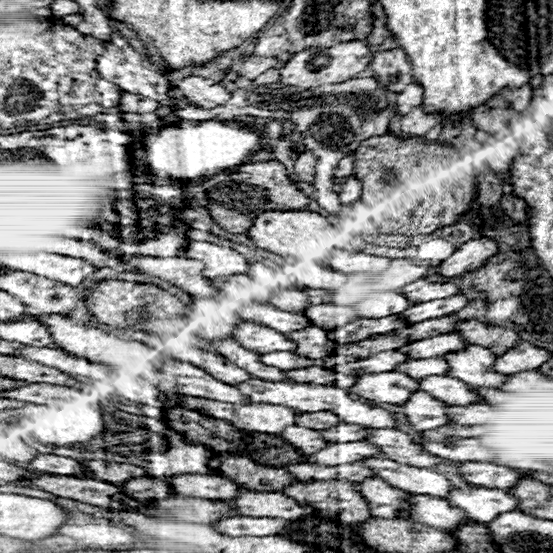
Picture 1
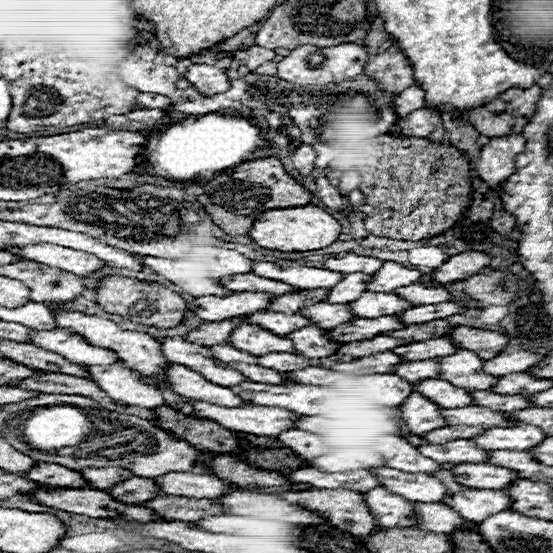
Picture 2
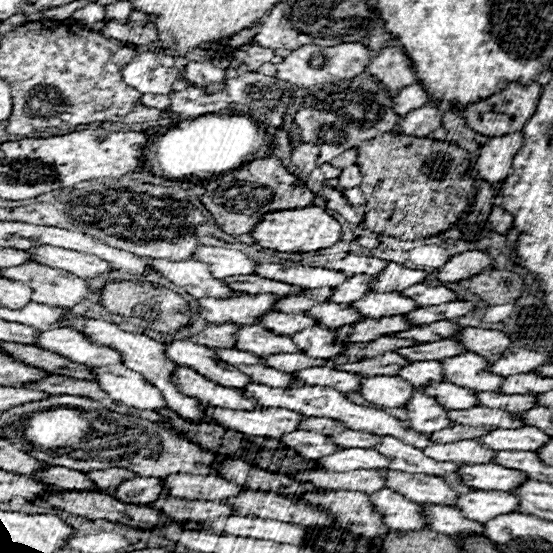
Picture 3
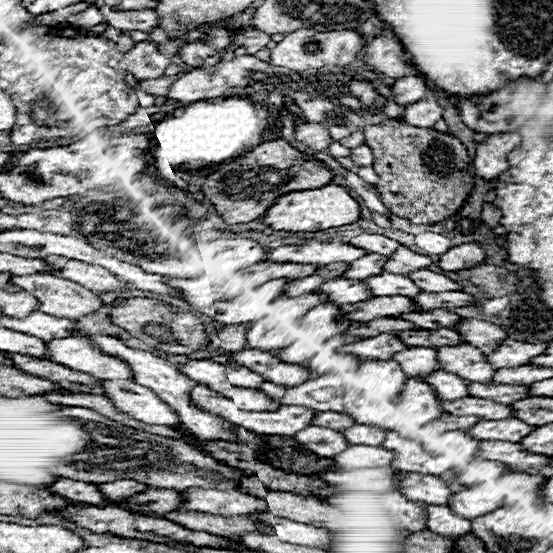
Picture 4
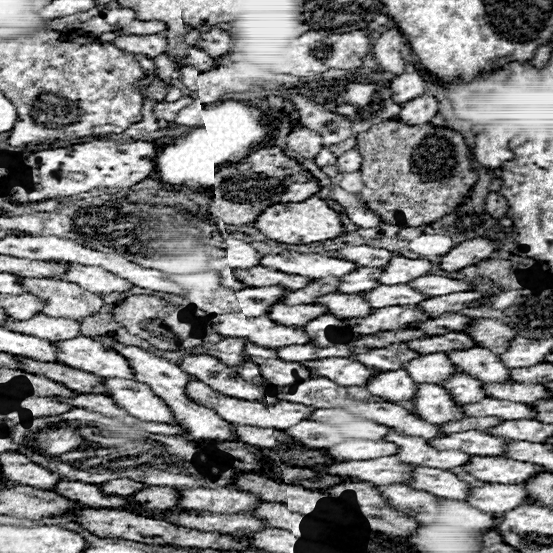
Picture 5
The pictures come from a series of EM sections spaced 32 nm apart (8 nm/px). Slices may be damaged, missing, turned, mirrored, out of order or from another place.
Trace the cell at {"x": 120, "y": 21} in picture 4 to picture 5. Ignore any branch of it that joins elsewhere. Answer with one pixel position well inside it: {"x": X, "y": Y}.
{"x": 152, "y": 46}

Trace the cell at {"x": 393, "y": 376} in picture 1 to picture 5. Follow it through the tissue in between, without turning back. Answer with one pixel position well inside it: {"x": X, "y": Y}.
{"x": 392, "y": 386}

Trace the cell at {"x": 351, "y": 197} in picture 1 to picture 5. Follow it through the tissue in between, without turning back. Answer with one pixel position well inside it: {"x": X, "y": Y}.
{"x": 350, "y": 162}

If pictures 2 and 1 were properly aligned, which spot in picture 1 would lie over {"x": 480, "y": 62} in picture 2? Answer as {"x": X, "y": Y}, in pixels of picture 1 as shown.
{"x": 473, "y": 59}

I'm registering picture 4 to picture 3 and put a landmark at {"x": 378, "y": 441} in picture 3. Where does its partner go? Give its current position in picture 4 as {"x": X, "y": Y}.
{"x": 379, "y": 436}

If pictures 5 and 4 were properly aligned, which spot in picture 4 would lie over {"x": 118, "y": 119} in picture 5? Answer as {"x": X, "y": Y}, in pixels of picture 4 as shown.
{"x": 114, "y": 112}

